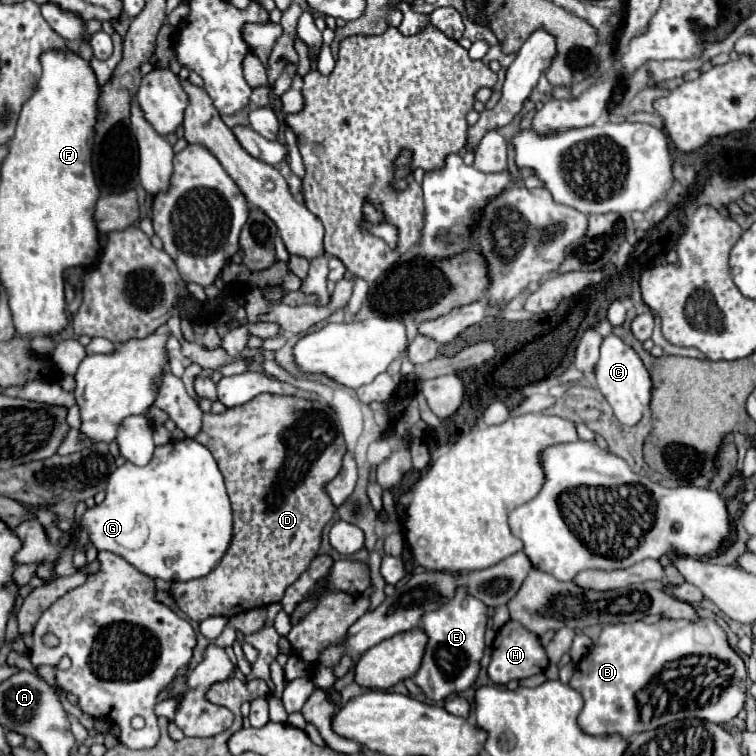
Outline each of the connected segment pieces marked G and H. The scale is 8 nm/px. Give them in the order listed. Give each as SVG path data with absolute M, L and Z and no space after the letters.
M184 438L180 442L168 442L164 446L158 446L146 466L126 462L116 468L108 480L106 498L102 500L102 504L88 508L80 516L78 524L72 524L68 532L58 526L60 516L50 510L36 510L36 518L44 526L50 544L62 544L64 536L68 534L68 544L74 544L76 550L86 550L86 546L92 544L98 552L114 552L142 574L168 582L186 582L206 576L212 568L216 568L232 542L232 508L226 494L224 478L210 450L198 444L194 438Z
M506 622L494 638L494 646L492 646L492 660L488 666L488 676L494 684L508 684L510 680L520 680L520 678L528 678L534 674L544 672L548 666L548 656L544 652L544 648L540 646L538 636L532 636L532 632L528 632L526 628L520 628L520 624L516 622Z

